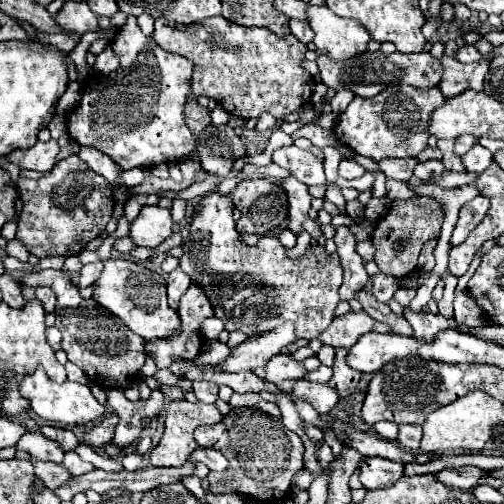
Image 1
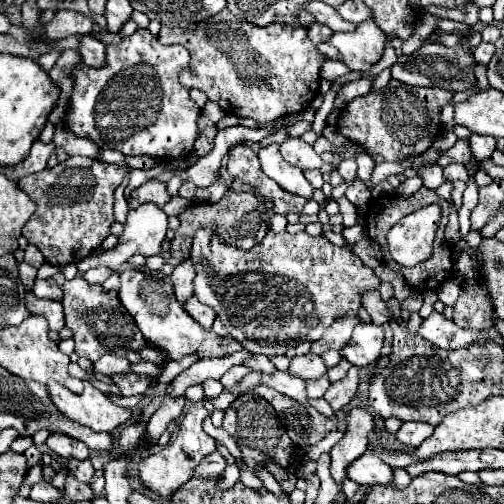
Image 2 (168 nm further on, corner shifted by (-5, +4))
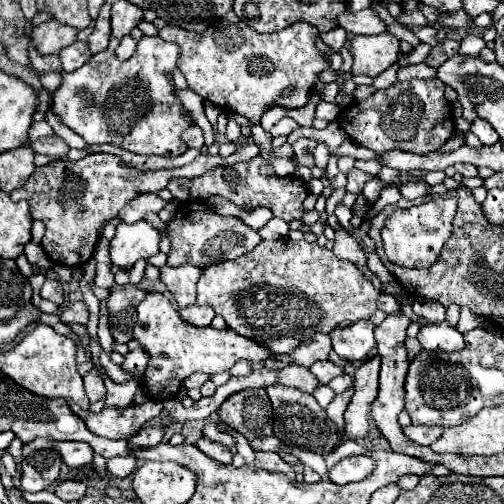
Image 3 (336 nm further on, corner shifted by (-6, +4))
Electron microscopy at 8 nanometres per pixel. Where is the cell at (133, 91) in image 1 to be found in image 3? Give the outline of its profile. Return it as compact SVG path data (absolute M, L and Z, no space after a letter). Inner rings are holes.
M144 35L138 41L136 53L126 61L120 61L110 51L102 51L90 57L80 69L62 73L62 85L52 97L52 111L66 127L76 131L86 145L110 143L138 155L182 155L188 145L180 135L190 123L182 117L184 107L176 95L174 83L170 81L178 57L178 45L168 43L158 35ZM80 89L94 93L94 103L80 99Z

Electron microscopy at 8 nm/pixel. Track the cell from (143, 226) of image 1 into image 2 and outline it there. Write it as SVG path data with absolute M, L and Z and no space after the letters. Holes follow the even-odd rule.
M155 203L139 205L137 209L129 211L127 221L125 221L125 231L119 237L119 245L109 249L109 251L105 251L99 257L83 259L81 263L77 263L77 267L79 267L79 271L87 271L89 267L101 267L103 265L103 267L109 267L109 269L117 271L119 265L129 261L135 253L141 253L141 255L147 255L147 257L155 255L155 253L161 253L161 243L165 239L165 231L167 231L167 215L165 215L165 211L159 205L155 205Z

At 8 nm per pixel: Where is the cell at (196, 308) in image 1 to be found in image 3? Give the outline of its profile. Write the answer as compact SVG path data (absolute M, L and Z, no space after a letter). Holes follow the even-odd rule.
M192 305L186 309L180 309L180 317L196 327L208 327L210 321L214 319L214 309L212 307L200 307L200 305Z

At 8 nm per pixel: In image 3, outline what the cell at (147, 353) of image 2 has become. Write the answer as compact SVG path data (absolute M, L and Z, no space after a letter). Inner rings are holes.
M134 349L134 351L128 351L128 355L124 357L124 363L120 367L128 375L130 373L140 375L146 369L146 363L148 363L148 355L144 355L142 349Z

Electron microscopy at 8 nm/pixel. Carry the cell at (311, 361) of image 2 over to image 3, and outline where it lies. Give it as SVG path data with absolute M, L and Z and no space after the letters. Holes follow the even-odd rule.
M316 361L312 367L310 367L310 371L316 375L316 379L320 381L320 383L330 383L334 377L338 377L338 375L342 375L344 373L344 369L342 367L338 367L338 365L334 365L332 361Z

